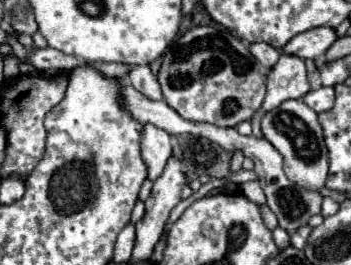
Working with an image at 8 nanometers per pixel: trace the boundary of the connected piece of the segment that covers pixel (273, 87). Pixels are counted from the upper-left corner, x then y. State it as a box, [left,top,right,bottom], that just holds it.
[251,53,311,137]

